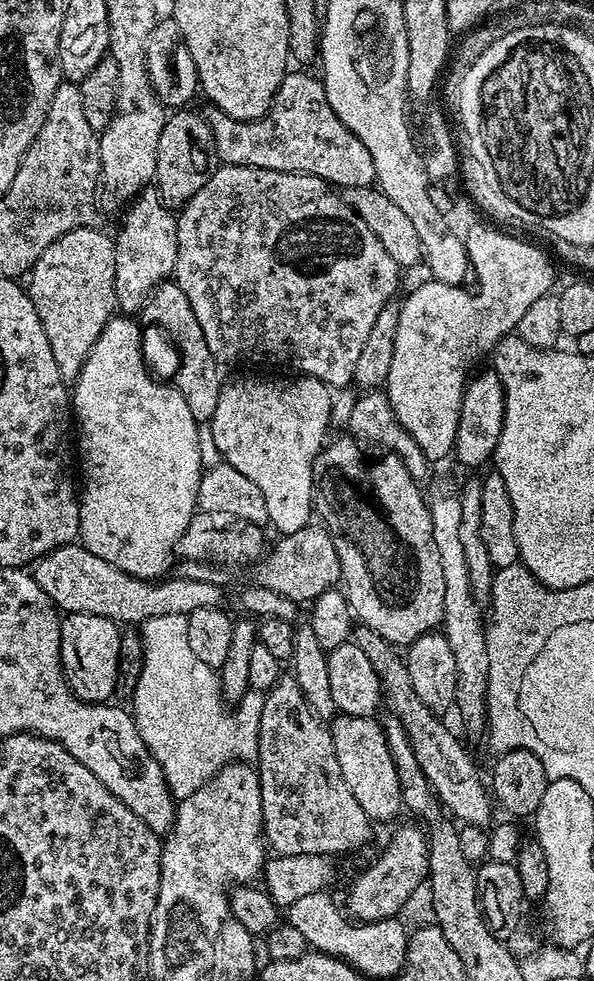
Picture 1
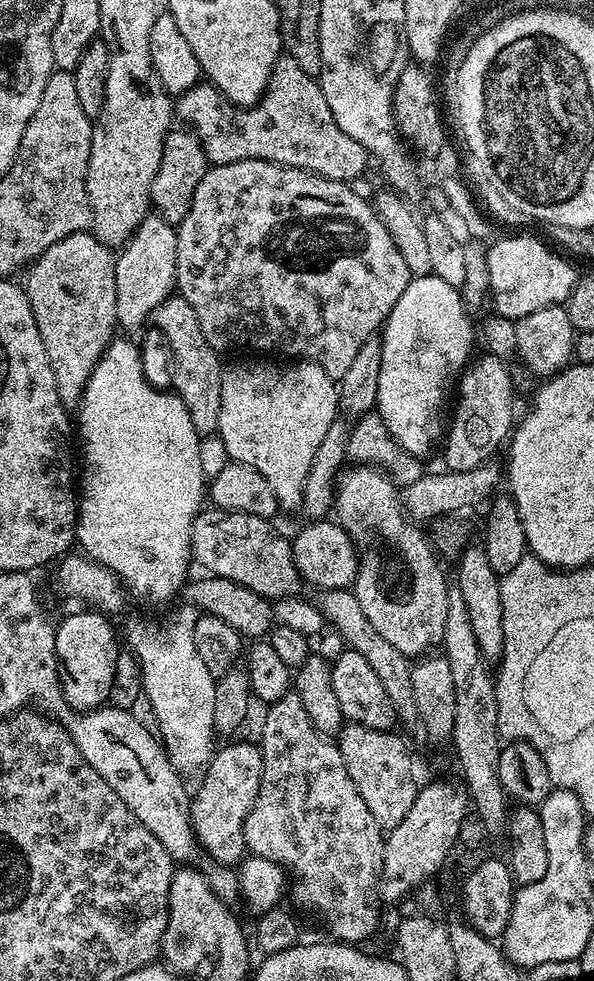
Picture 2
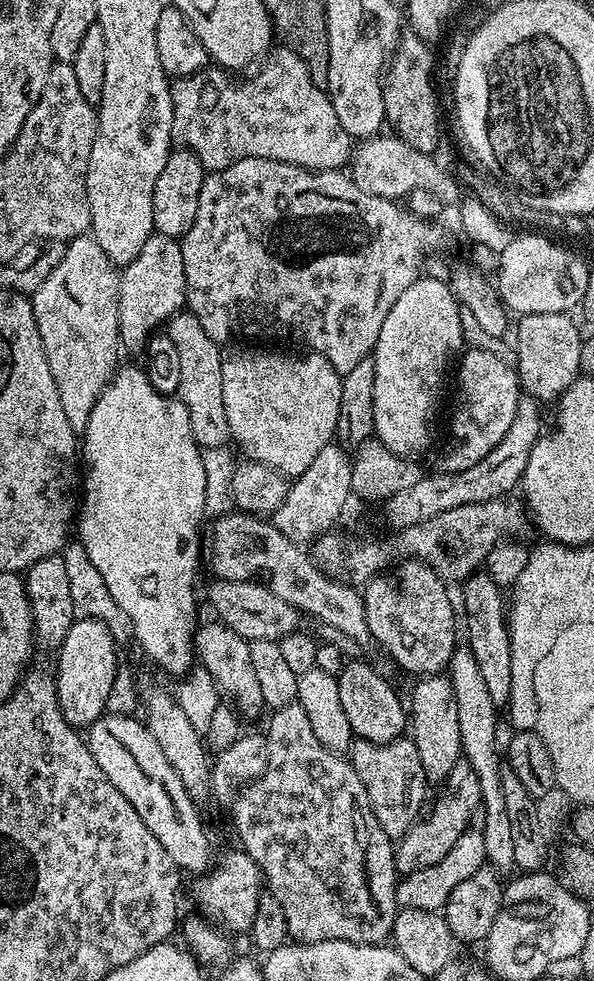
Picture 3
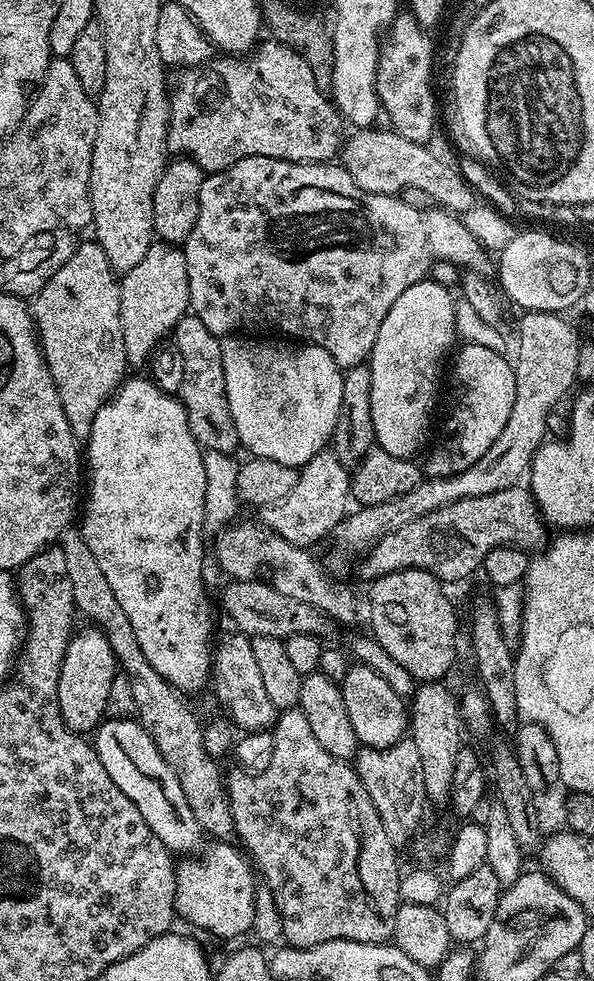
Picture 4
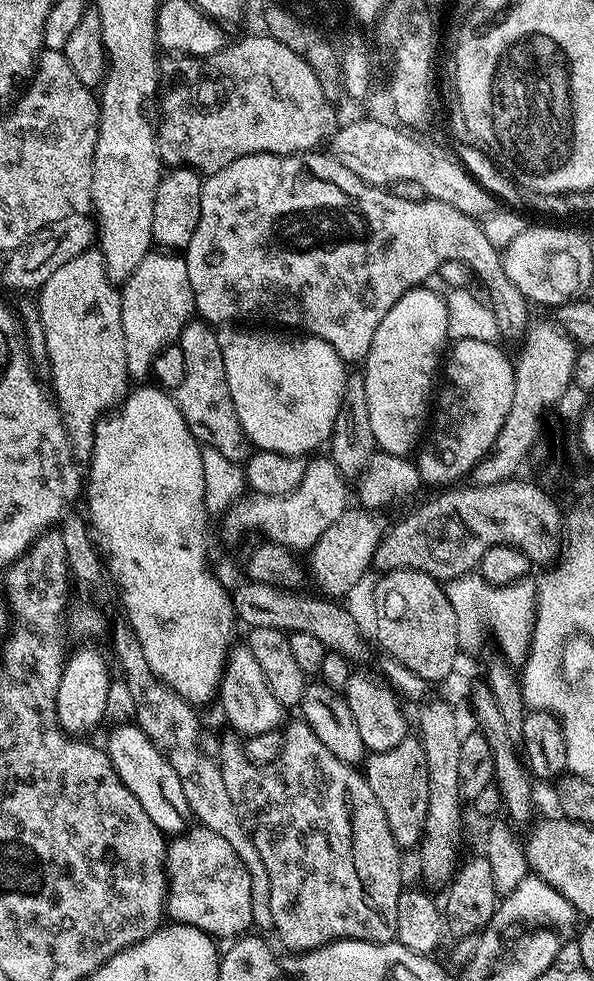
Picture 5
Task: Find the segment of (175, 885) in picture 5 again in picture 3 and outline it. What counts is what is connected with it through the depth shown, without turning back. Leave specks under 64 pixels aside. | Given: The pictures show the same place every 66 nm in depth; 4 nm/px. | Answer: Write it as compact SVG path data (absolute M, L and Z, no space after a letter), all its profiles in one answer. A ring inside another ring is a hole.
M237 850L226 853L221 860L219 857L207 872L197 875L195 880L192 896L200 907L199 915L203 919L228 934L247 933L251 929L262 895L262 873L247 852Z

